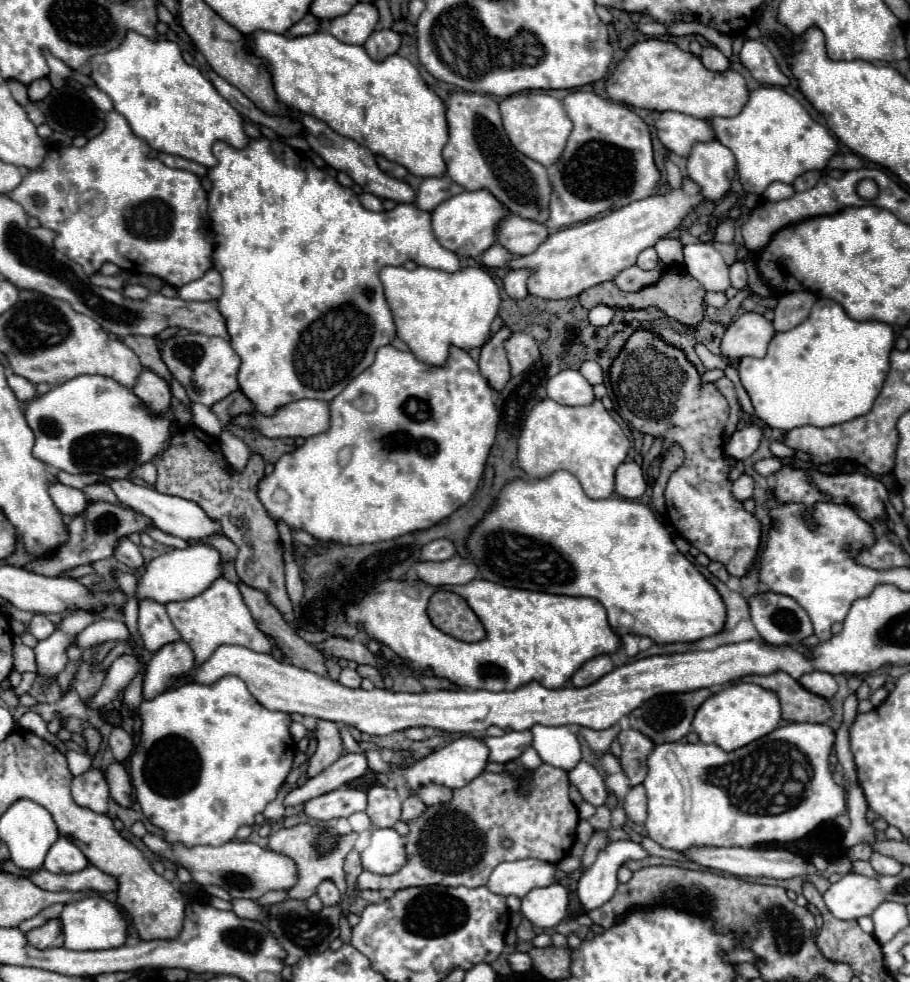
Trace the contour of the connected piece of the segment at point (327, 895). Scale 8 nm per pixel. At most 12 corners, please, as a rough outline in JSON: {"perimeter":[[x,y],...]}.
{"perimeter":[[331,880],[317,886],[317,896],[325,906],[337,904],[341,894]]}

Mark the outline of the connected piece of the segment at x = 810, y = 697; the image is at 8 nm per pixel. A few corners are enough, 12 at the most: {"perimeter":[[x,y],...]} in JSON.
{"perimeter":[[787,672],[745,676],[773,690],[787,722],[827,722],[825,698],[805,690]]}

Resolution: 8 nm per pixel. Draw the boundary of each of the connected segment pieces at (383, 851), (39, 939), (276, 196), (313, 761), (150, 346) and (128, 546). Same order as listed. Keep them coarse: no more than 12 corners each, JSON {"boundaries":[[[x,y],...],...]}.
{"boundaries":[[[377,828],[361,854],[365,870],[389,876],[405,864],[405,842]],[[59,920],[27,932],[27,942],[39,950],[63,946]],[[283,138],[215,142],[239,388],[329,402],[395,336],[379,270],[457,272]],[[319,720],[309,778],[347,752],[335,722]],[[127,336],[123,342],[141,364],[169,380],[155,338]],[[129,538],[117,542],[115,554],[129,568],[141,568],[139,546]]]}

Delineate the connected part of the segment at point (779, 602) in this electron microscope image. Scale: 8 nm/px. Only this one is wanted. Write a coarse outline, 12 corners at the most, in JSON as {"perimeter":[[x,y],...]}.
{"perimeter":[[761,592],[751,620],[767,644],[813,634],[807,612],[789,596]]}

